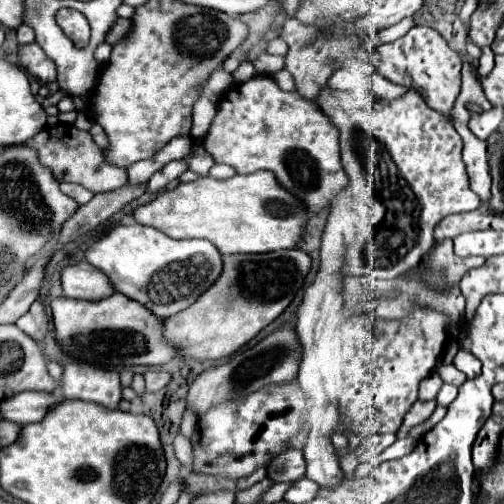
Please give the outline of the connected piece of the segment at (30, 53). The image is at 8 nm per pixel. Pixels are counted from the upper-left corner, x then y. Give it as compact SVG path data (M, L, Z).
M37 43L19 45L17 49L19 63L23 69L27 69L33 77L37 77L41 83L53 83L57 81L57 69L55 63L43 53L43 49Z

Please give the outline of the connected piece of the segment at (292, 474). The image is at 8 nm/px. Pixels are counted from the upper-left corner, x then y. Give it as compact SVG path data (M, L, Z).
M287 449L267 465L267 477L273 483L295 483L305 477L303 451Z

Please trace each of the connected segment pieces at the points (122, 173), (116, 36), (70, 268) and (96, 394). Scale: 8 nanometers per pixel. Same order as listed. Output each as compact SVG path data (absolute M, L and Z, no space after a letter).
M59 123L55 127L47 125L35 137L31 137L25 145L37 149L41 163L45 167L49 167L59 181L79 183L93 193L113 191L113 189L123 187L127 183L127 169L121 169L117 165L109 165L109 161L105 161L105 153L97 147L93 137L89 137L87 131L79 131L73 125L65 125L65 123Z
M119 19L113 27L113 35L107 35L107 43L115 45L119 41L123 41L123 37L127 37L131 31L131 21L129 19Z
M85 261L63 267L61 285L63 285L65 297L73 297L73 299L97 301L113 293L109 279L105 279L105 275L99 269L91 267Z
M69 363L63 367L63 391L65 397L87 399L103 405L105 409L117 409L121 401L121 383L117 371L105 371L89 363Z

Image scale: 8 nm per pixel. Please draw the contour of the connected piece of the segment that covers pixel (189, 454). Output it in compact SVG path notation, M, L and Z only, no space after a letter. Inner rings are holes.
M181 433L175 437L175 455L177 459L193 471L193 445L189 439L185 439Z

